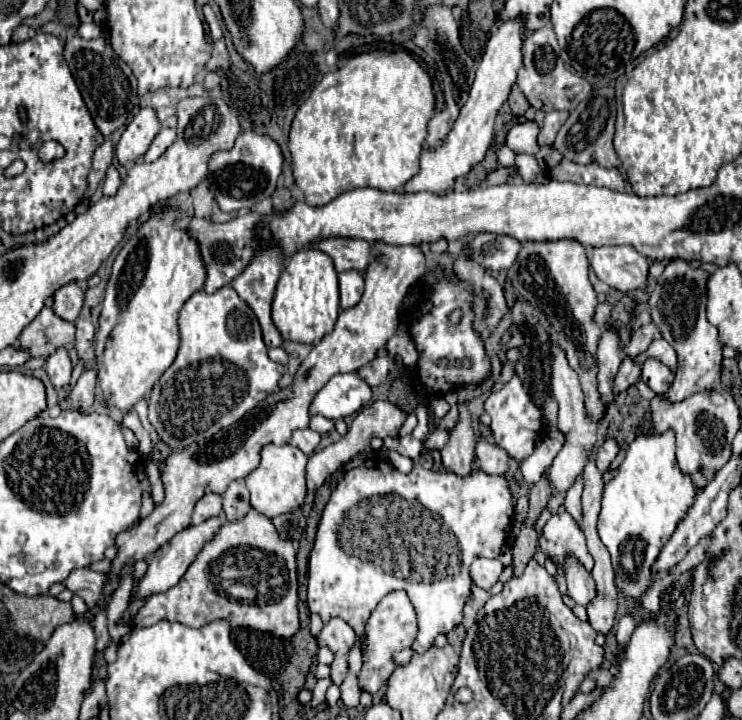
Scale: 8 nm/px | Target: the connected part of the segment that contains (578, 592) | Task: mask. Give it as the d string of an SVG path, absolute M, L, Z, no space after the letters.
M567 560L565 568L565 580L567 580L567 594L573 598L575 604L587 608L595 598L595 584L589 572L585 572L575 560Z

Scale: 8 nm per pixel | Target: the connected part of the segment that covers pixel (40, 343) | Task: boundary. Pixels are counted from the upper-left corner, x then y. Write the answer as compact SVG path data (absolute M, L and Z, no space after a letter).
M45 306L45 308L35 316L35 320L21 332L17 346L23 348L23 350L27 350L31 358L45 358L45 360L47 360L57 348L67 348L69 344L73 344L73 340L75 340L75 324L73 324L73 322L67 322L67 320L63 320L63 318L59 318L59 316L53 312L53 308L47 308L47 306Z

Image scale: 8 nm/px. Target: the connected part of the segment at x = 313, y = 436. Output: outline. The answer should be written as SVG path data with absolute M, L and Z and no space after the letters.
M305 428L305 430L295 430L293 432L293 438L291 438L291 444L297 446L303 454L313 454L313 450L319 446L319 434L313 432L311 428Z

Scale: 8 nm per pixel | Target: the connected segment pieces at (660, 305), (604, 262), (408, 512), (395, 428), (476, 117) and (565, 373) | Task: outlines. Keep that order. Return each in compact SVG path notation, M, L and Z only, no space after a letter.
M671 260L665 272L659 276L657 286L649 298L651 318L659 326L663 338L677 352L677 374L671 388L665 392L665 400L681 402L691 394L713 390L721 382L723 368L723 344L717 340L717 328L705 318L705 282L707 272L691 268L685 260Z
M629 246L593 248L591 268L605 284L623 294L647 286L649 262Z
M369 458L361 466L345 472L321 514L309 556L309 610L317 612L323 620L341 616L363 636L365 620L377 602L393 590L405 590L419 620L419 634L413 642L413 650L423 654L433 646L439 634L447 634L463 624L463 606L473 586L469 566L477 558L499 558L513 518L513 498L505 476L485 474L479 468L471 470L467 476L459 476L445 468L427 470L421 464L409 474L403 474L385 458Z
M373 402L371 406L363 408L363 410L355 416L355 420L353 420L349 432L347 432L339 442L331 444L331 446L327 446L327 448L323 448L323 450L319 450L319 452L315 452L315 454L309 458L309 462L307 462L307 484L309 484L307 502L313 500L315 490L325 482L325 478L329 478L343 462L351 460L357 452L367 450L367 448L369 448L369 442L371 442L375 436L379 436L379 438L391 436L391 438L397 440L397 438L399 438L399 430L401 430L405 418L407 418L407 414L405 414L401 408L397 408L395 404L391 404L391 402Z
M519 16L515 20L503 20L493 28L491 38L487 42L487 50L485 50L483 60L475 74L475 82L471 86L469 100L461 108L461 114L459 114L453 130L449 132L447 142L441 148L423 150L421 172L405 184L405 192L427 190L427 192L439 194L439 192L451 188L457 176L465 176L475 164L479 164L485 158L485 152L489 150L491 140L493 140L493 124L495 124L497 112L503 106L503 102L507 100L511 86L515 84L517 70L523 64L525 32L527 32L527 28L525 28L523 16Z
M553 346L551 352L553 352L553 362L551 362L551 366L553 366L551 394L559 406L558 429L565 436L565 444L559 450L559 454L555 456L555 460L553 460L551 468L549 468L549 480L555 486L555 490L565 492L583 474L583 468L585 468L585 464L587 464L587 460L589 460L589 456L591 456L591 452L593 452L593 448L597 444L597 424L585 412L585 394L583 394L583 390L579 386L577 374L569 368L569 364L565 360L565 354L557 346Z

